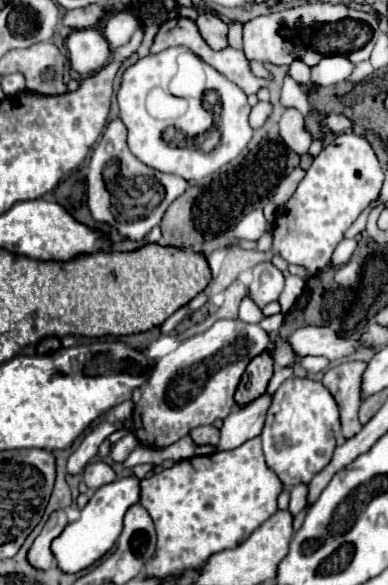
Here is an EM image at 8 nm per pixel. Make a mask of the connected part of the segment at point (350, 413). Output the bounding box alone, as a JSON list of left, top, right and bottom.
[323,361,367,439]

